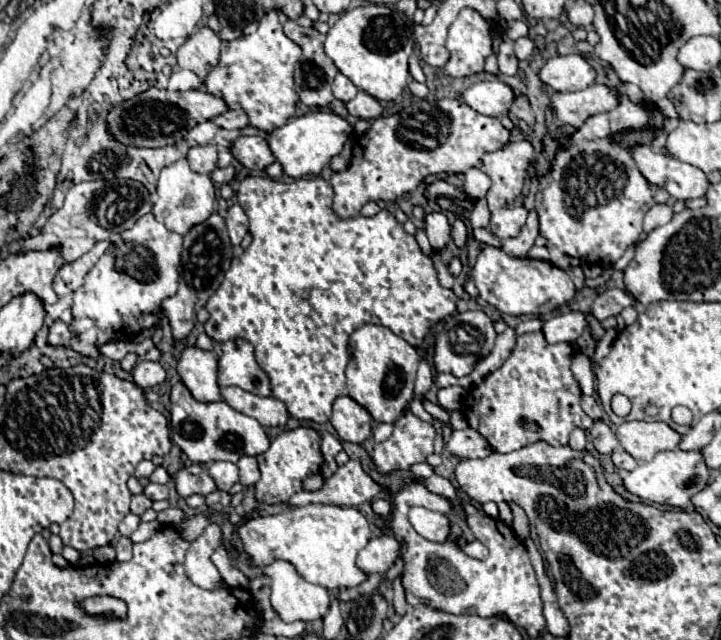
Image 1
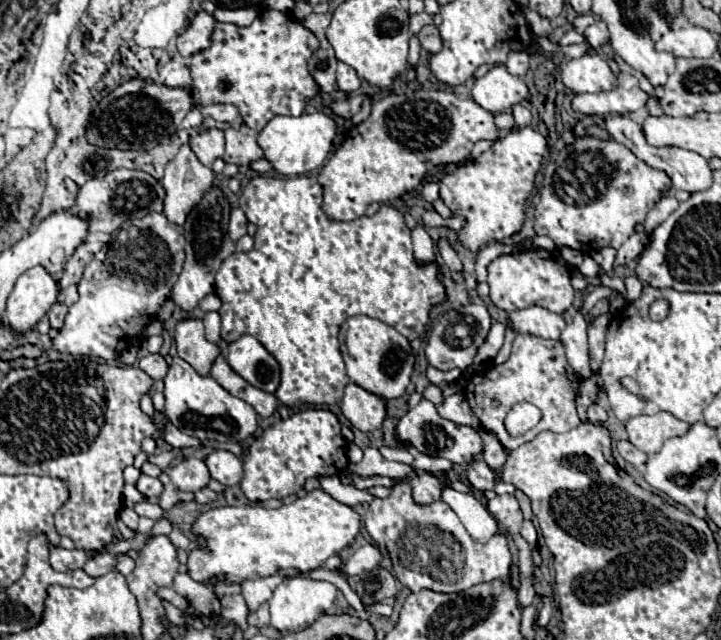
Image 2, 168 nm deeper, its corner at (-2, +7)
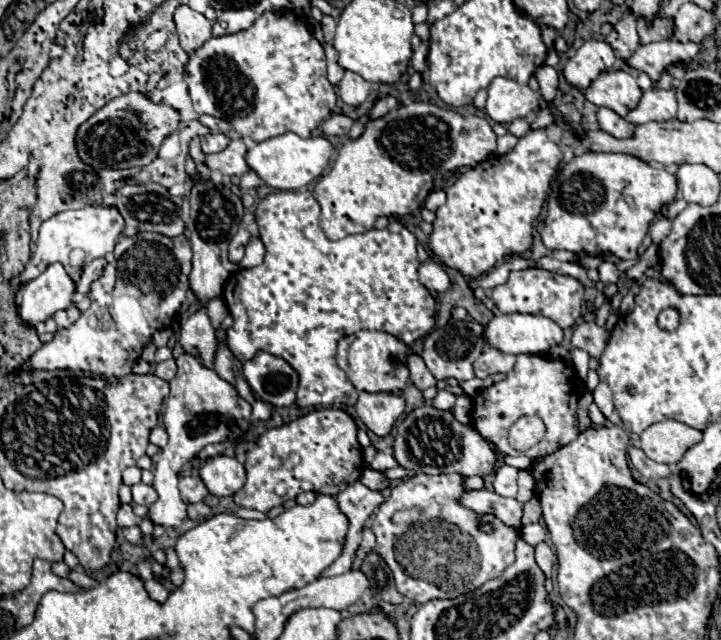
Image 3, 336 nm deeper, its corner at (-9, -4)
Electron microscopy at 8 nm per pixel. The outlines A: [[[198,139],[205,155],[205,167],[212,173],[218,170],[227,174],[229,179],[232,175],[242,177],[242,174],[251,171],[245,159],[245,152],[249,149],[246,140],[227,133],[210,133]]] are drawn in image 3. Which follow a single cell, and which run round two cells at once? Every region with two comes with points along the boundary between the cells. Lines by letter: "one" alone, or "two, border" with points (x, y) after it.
A: two, border (232, 137), (222, 149), (205, 155)

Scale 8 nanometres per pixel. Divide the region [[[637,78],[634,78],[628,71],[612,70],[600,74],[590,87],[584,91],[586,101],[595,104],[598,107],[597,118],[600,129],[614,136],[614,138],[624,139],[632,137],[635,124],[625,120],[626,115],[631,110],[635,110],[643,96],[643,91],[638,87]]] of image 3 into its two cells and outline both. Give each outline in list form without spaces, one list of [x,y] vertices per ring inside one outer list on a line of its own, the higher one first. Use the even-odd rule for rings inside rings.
[[[610,69],[600,74],[583,96],[597,107],[610,108],[619,116],[626,117],[628,112],[638,107],[643,96],[638,86],[637,78],[628,71]]]
[[[598,107],[596,116],[600,129],[607,132],[607,134],[618,139],[632,137],[635,124],[628,122],[628,120],[625,120],[625,117],[619,116],[610,108]]]

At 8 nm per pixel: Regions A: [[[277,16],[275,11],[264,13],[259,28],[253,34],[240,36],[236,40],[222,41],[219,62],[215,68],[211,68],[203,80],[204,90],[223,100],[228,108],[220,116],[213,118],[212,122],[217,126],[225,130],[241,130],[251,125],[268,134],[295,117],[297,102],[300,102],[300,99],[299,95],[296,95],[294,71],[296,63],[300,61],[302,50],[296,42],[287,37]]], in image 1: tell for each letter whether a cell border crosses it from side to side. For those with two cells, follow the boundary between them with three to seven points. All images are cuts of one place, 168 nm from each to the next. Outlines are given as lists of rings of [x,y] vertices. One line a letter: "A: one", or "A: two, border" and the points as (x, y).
A: two, border (228, 109), (241, 109), (246, 114), (249, 124)

